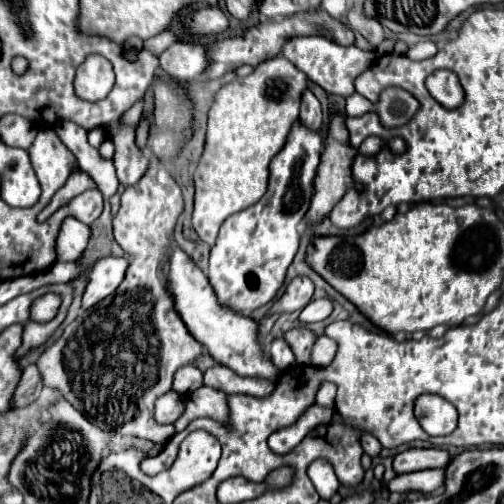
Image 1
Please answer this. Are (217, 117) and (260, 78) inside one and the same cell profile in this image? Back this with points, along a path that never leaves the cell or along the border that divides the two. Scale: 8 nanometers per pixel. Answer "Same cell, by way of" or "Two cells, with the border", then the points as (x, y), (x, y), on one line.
Same cell, by way of (242, 102)

